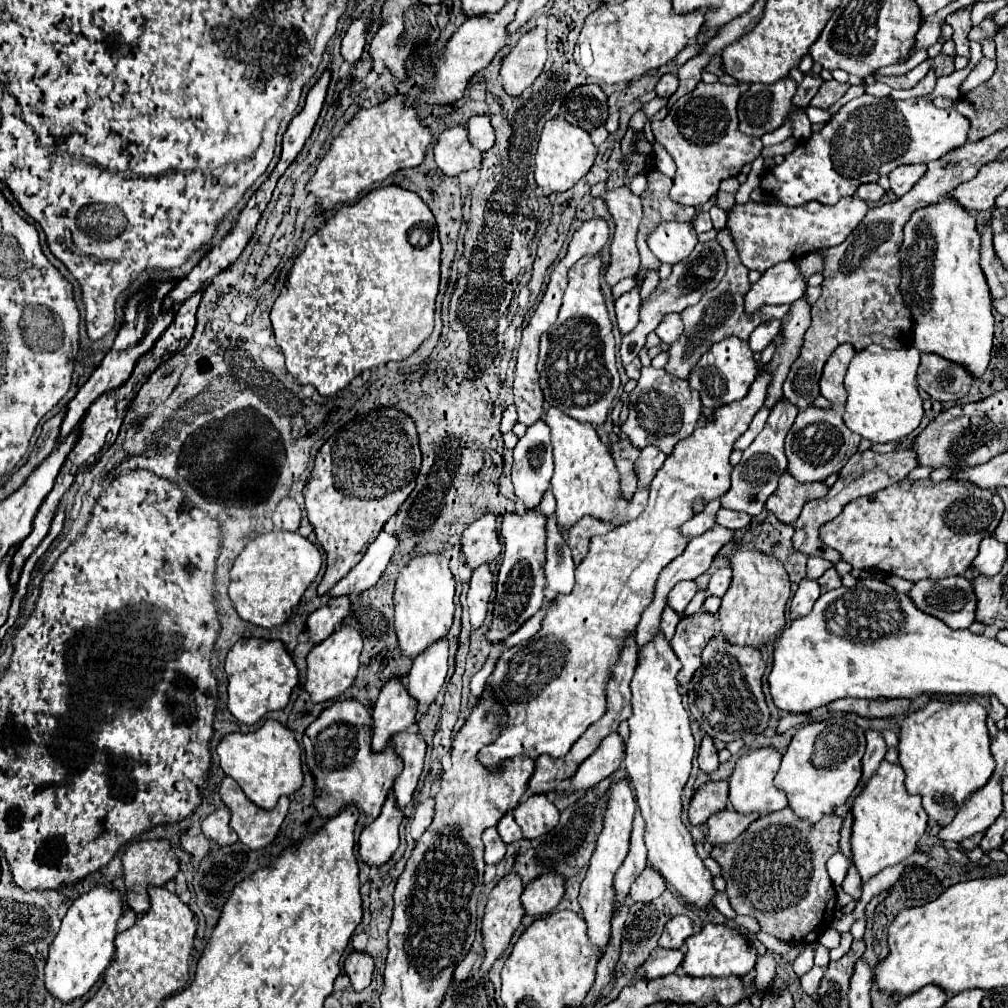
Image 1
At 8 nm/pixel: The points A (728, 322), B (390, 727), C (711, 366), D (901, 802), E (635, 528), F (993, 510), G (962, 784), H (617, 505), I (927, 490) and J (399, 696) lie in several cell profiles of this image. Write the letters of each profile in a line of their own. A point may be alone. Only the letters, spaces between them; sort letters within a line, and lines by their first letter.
A
B J
C
D
E
F I
G
H

